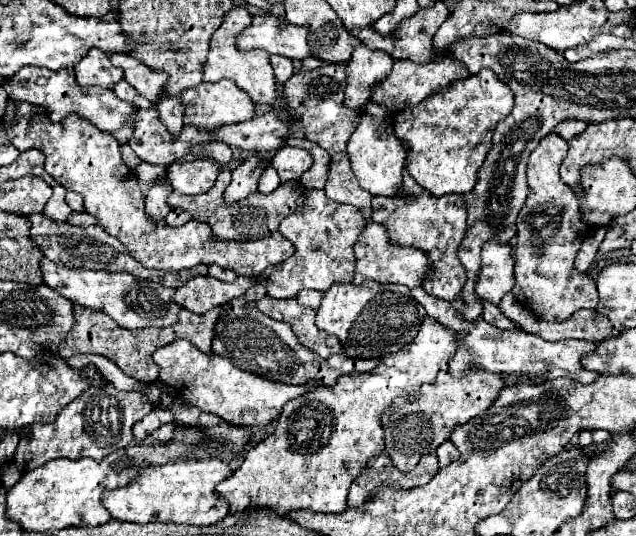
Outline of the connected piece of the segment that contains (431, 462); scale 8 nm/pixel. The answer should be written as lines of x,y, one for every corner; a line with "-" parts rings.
425,454
419,464
411,470
411,472
397,472
397,480
389,482
393,488
415,488
415,486
423,486
427,484
435,472
439,470
437,466
437,456
435,454

